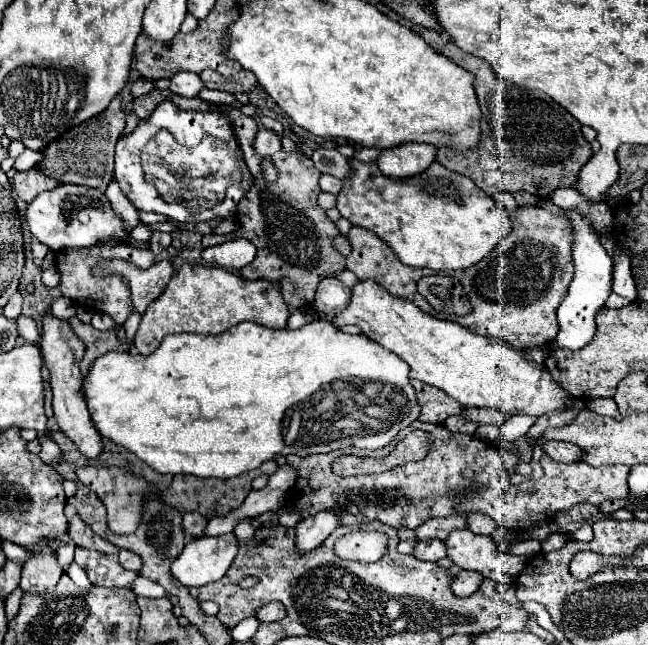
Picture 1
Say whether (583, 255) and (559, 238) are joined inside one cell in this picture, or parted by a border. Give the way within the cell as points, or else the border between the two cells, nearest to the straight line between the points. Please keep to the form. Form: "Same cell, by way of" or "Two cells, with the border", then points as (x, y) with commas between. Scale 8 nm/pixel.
Two cells, with the border (558, 331), (557, 311), (564, 298), (568, 295), (568, 290), (574, 277), (572, 258), (573, 238), (570, 223), (562, 215)

